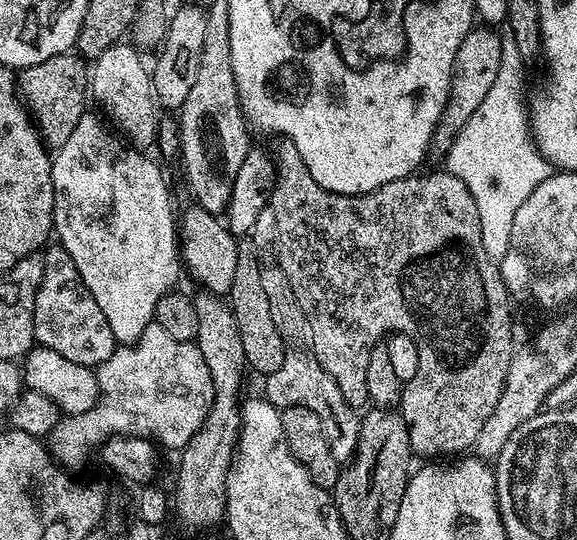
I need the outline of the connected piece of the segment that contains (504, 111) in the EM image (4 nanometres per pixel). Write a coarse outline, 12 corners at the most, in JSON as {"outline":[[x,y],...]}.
{"outline":[[525,62],[501,68],[445,154],[500,261],[553,166],[531,137]]}

